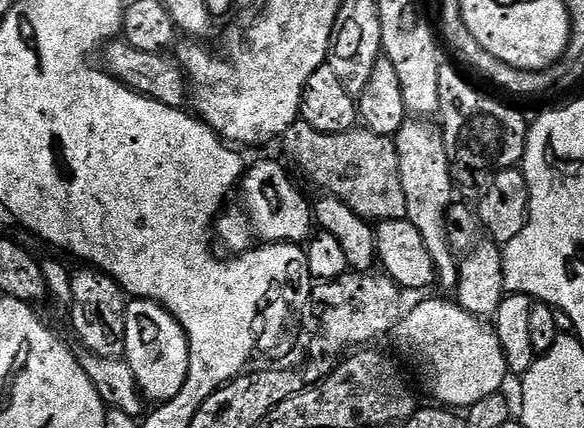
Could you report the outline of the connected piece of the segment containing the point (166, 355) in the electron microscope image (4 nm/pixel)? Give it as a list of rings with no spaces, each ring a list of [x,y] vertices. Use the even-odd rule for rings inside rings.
[[[133,299],[126,310],[124,341],[126,342],[126,350],[123,359],[128,361],[130,370],[134,370],[134,378],[145,397],[149,401],[156,400],[152,402],[173,400],[178,394],[178,390],[182,390],[182,386],[188,377],[190,354],[188,353],[188,335],[184,332],[184,328],[161,304],[156,304],[153,300]]]

